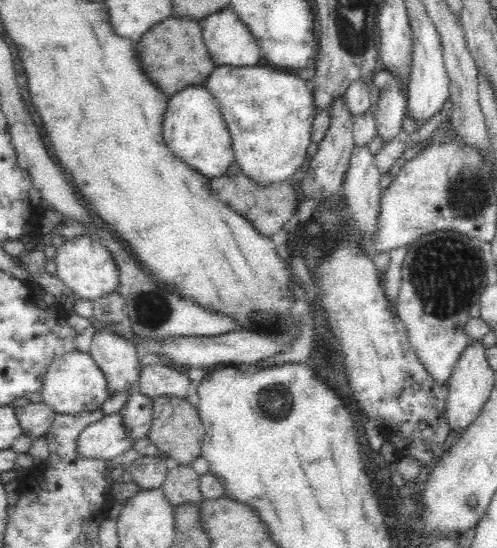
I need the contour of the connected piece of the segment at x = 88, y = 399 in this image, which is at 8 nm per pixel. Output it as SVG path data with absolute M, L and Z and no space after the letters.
M79 350L65 353L53 360L47 368L40 389L41 397L56 413L75 414L102 409L103 402L110 396L105 374L88 352Z

